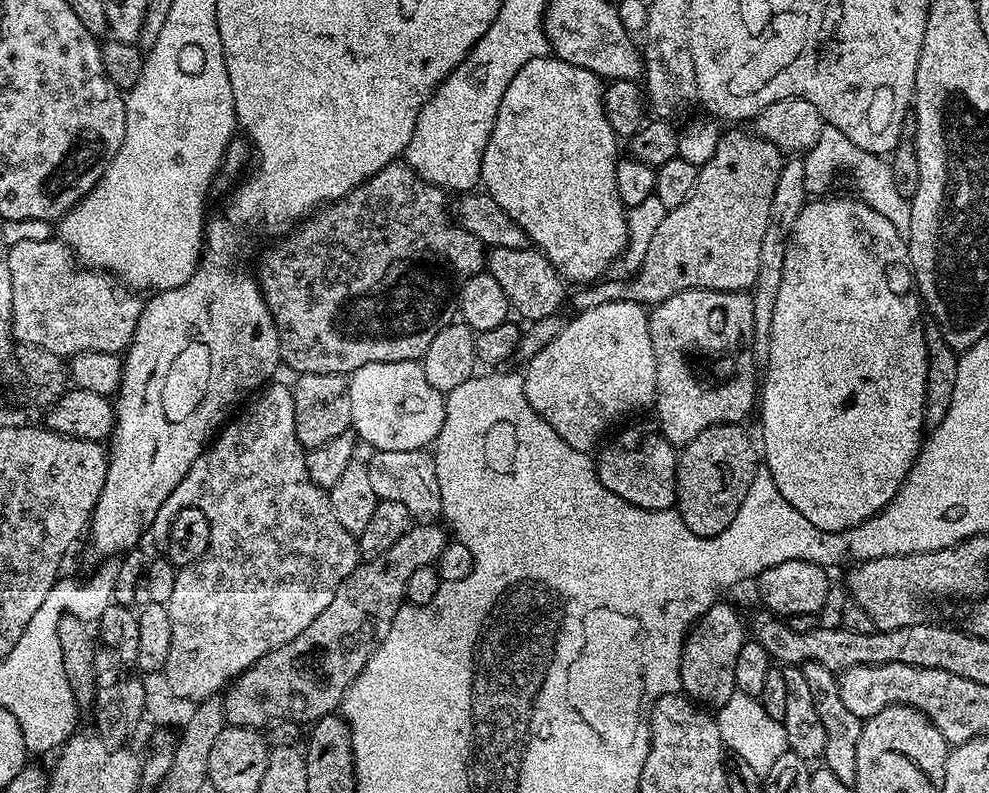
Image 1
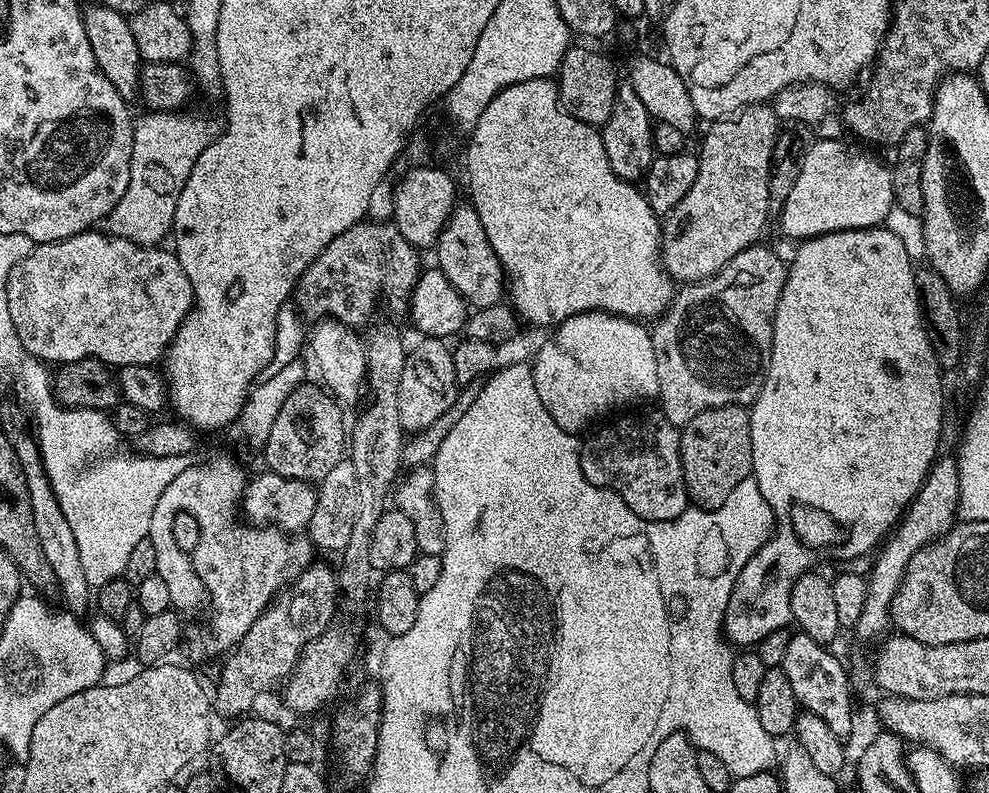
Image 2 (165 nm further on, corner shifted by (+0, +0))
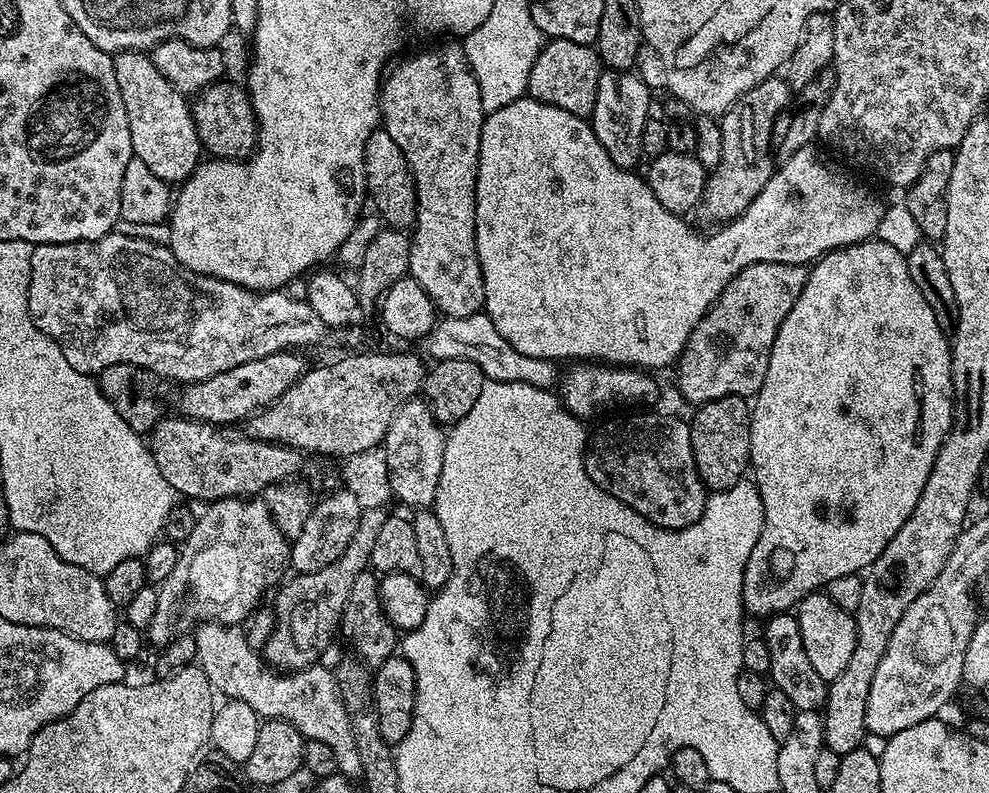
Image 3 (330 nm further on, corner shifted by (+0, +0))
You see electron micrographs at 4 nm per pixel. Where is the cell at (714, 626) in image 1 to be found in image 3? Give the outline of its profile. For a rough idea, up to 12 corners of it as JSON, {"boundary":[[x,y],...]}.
{"boundary":[[826,252],[751,401],[744,611],[863,573],[952,428],[905,253]]}

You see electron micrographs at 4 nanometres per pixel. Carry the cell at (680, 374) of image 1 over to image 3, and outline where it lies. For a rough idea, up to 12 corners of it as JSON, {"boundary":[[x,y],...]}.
{"boundary":[[757,260],[722,290],[675,365],[699,406],[755,397],[800,262]]}

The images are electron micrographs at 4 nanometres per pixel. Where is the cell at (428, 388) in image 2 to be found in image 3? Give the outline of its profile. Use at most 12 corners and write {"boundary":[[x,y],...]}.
{"boundary":[[428,401],[401,405],[386,430],[391,495],[436,503],[445,429]]}

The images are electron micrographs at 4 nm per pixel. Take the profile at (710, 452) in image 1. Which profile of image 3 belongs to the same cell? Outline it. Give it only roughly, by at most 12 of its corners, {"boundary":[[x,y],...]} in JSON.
{"boundary":[[743,396],[711,400],[691,417],[705,489],[728,492],[752,459]]}

